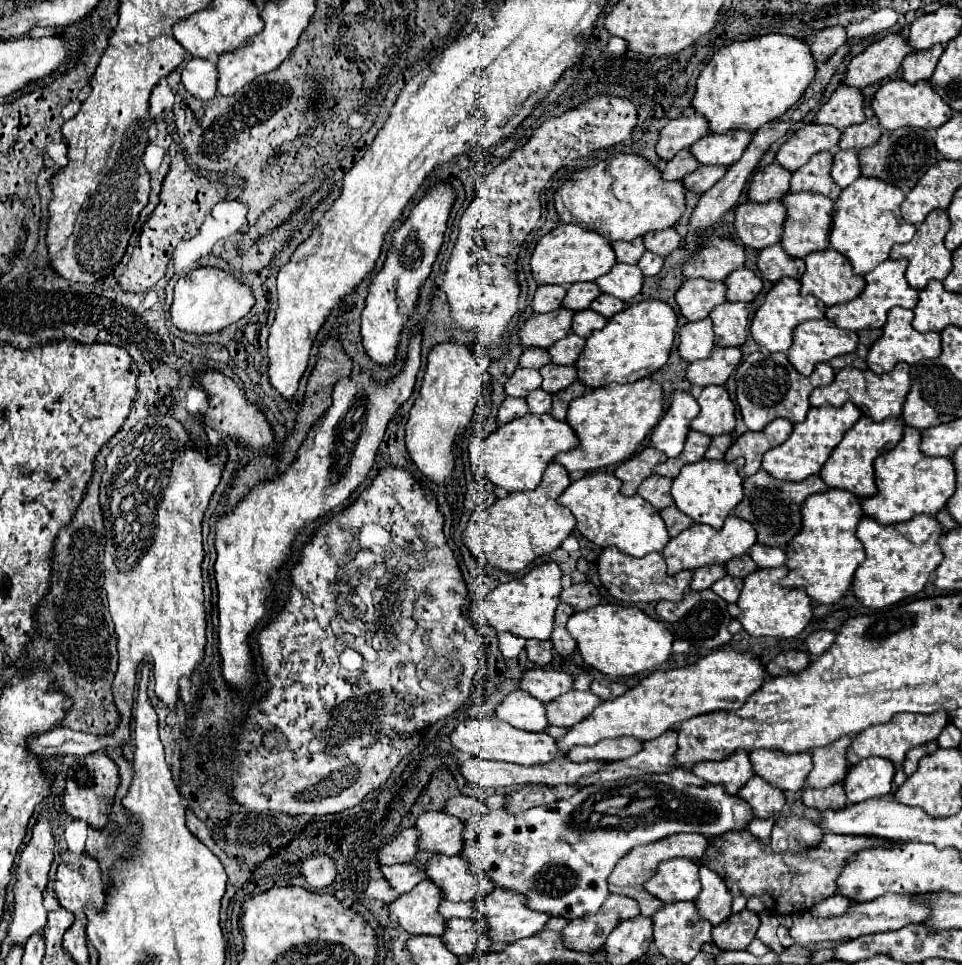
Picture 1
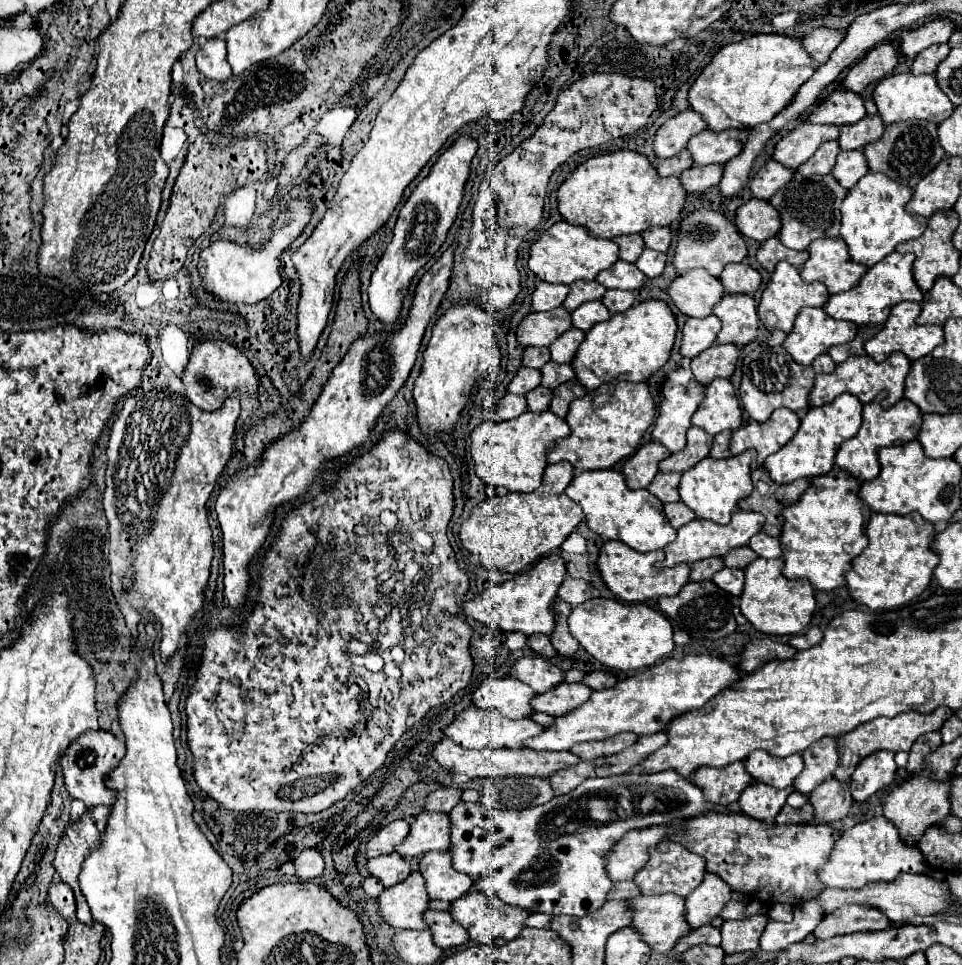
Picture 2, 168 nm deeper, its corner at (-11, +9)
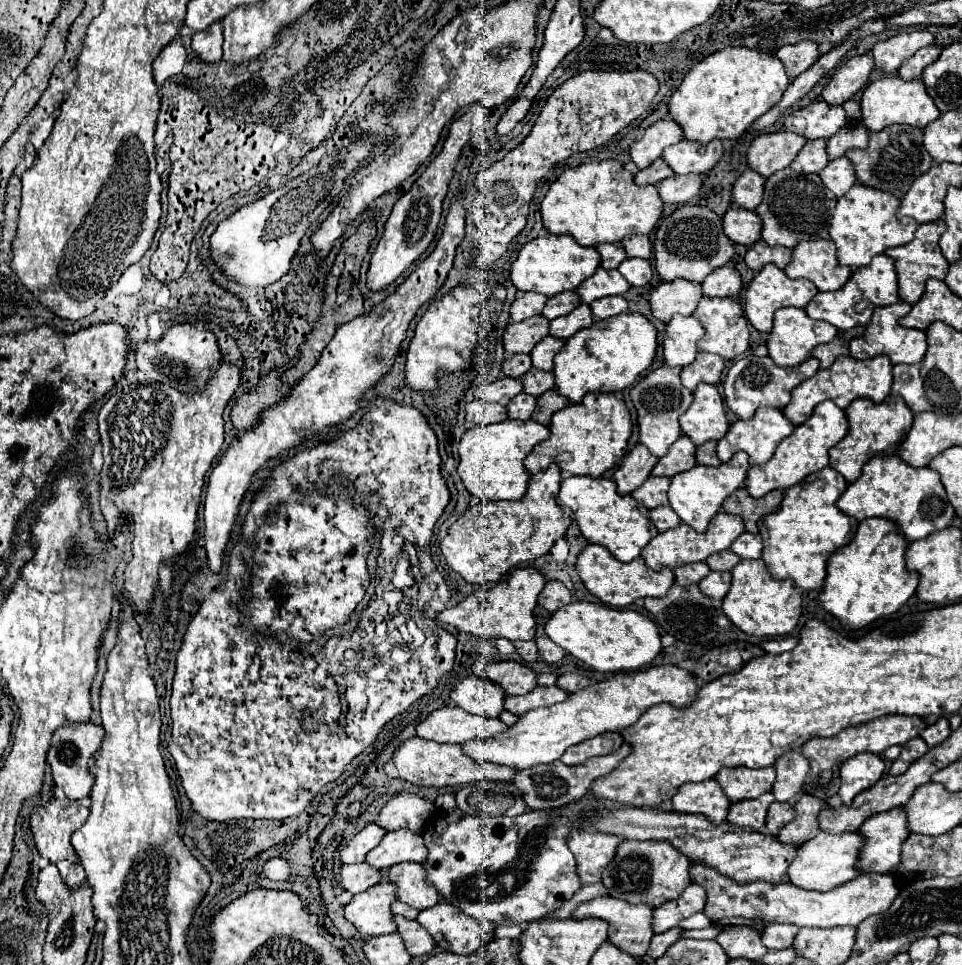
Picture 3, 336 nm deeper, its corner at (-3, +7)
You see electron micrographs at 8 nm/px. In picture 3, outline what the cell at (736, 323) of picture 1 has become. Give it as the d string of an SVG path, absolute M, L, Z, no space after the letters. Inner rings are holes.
M703 296L693 316L699 318L707 330L699 340L699 350L719 354L725 360L733 360L747 350L749 326L737 300Z

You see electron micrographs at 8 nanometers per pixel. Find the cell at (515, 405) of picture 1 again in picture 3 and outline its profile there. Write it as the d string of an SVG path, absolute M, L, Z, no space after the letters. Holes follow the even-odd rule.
M475 398L471 404L467 404L467 426L495 424L503 420L507 420L507 410L501 404L485 402L481 398Z

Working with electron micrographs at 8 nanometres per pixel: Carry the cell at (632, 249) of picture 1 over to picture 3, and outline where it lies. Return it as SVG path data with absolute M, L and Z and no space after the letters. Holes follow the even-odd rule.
M613 242L613 244L599 244L597 246L597 252L601 254L601 266L605 270L611 270L611 268L617 268L625 258L625 248L621 246L621 242Z

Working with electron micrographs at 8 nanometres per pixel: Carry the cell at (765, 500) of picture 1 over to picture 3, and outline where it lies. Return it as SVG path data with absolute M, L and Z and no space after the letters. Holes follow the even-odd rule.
M739 488L733 496L729 496L725 502L723 502L723 510L727 514L737 514L745 520L745 528L751 532L751 534L759 534L759 526L757 522L775 512L779 508L783 500L783 490L773 490L771 494L763 496L763 498L751 498L751 494L747 492L747 488Z

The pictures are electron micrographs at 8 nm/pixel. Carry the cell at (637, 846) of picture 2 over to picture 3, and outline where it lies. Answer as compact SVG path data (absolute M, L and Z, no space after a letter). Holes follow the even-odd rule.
M573 830L569 834L567 844L579 862L579 878L583 878L583 884L601 882L603 870L615 858L615 850L621 842L623 838L615 834L591 830Z

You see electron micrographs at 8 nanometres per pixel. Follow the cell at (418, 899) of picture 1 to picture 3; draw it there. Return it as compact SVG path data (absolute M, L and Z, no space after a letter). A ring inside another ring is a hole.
M383 880L371 890L357 894L345 906L345 918L357 926L365 936L381 936L395 932L395 920L391 914L391 904L397 900L397 886Z

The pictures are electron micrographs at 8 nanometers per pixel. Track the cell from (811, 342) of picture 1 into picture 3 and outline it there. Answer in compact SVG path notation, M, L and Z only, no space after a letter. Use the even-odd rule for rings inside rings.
M783 308L775 312L775 324L767 340L769 356L779 366L797 366L801 364L817 344L831 342L837 336L837 328L823 320L813 320L805 314L803 308Z

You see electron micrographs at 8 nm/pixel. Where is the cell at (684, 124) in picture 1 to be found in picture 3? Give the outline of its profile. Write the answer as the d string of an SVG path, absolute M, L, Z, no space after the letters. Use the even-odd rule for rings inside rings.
M659 120L643 132L641 140L635 140L631 144L629 154L639 168L647 168L657 158L661 158L667 146L677 144L681 140L683 140L683 128L675 126L675 120Z

